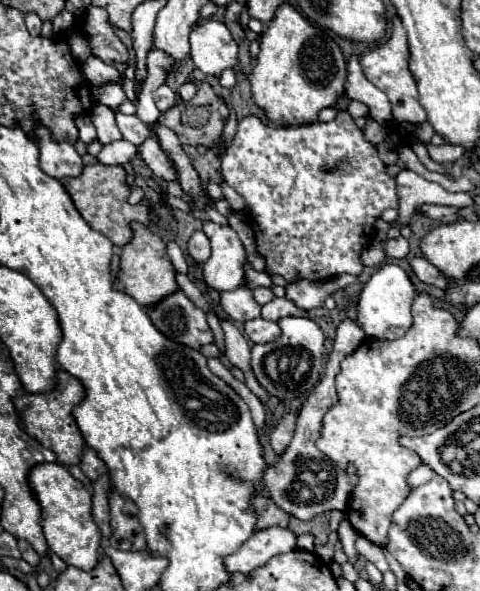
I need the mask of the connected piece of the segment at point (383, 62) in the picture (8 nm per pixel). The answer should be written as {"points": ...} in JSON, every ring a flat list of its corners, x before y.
{"points":[[399,17,393,19,393,35,391,35,391,39,387,39,385,43,365,51,363,57,361,57,361,65,363,65,365,77,389,97,395,125,401,125,405,121,413,123,413,125,419,125,419,123,427,121,427,115,425,115,423,107,417,103,417,87,413,83,413,77,407,71,407,33,405,33]]}

